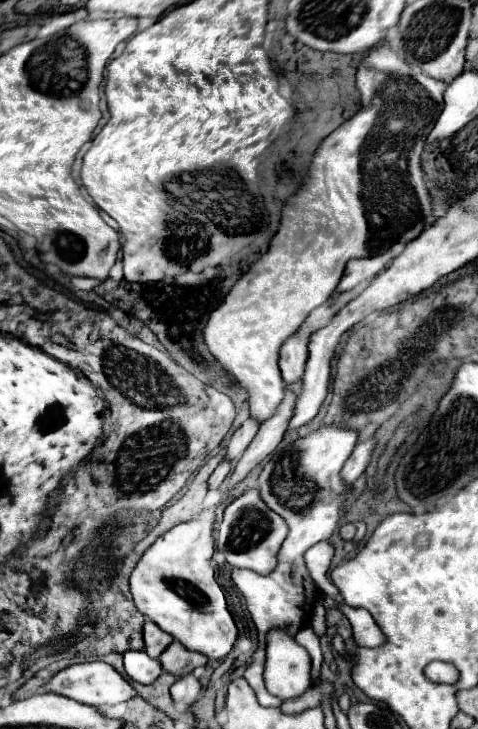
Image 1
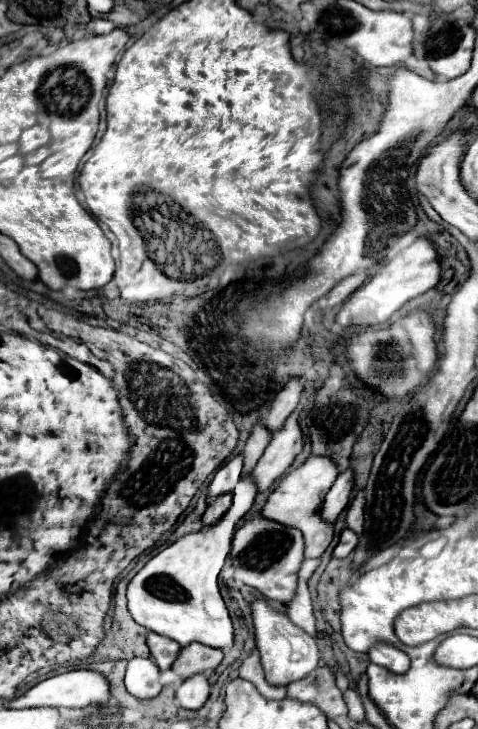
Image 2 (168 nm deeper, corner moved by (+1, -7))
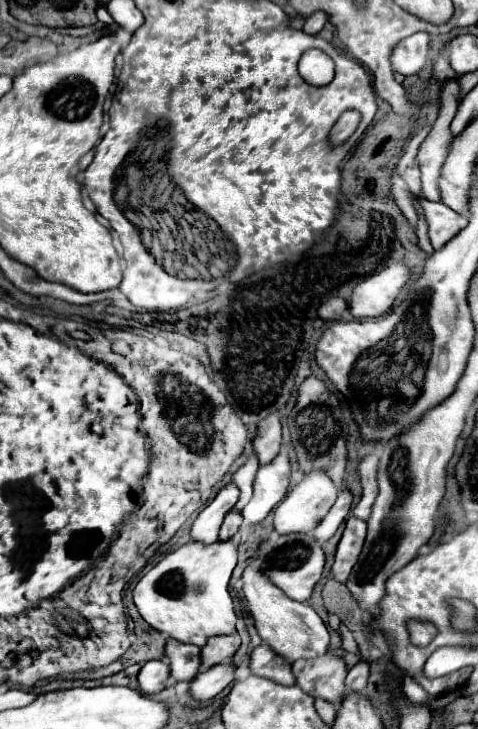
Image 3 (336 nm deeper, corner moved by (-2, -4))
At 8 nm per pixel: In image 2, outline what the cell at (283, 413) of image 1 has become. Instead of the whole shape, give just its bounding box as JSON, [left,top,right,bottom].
[128,475,256,651]

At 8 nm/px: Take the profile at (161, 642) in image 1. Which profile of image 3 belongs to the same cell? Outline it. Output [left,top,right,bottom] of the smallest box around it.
[165,638,199,682]

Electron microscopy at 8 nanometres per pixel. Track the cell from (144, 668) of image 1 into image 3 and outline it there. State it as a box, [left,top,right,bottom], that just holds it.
[137,660,169,694]

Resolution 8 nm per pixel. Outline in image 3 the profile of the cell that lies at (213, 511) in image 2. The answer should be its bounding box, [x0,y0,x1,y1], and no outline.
[219,510,241,540]

